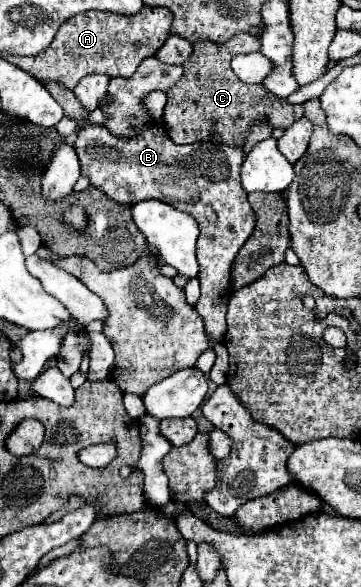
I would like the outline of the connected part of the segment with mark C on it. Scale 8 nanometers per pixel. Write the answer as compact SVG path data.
M240 33L234 39L230 39L226 45L216 45L212 41L196 41L194 43L194 51L190 55L190 59L182 65L184 67L184 75L180 77L180 81L168 89L168 103L164 107L164 127L168 137L174 143L196 143L196 141L212 141L212 143L224 143L224 145L236 145L236 147L244 147L250 127L256 125L258 121L266 121L268 125L275 128L288 128L294 121L297 121L304 115L303 104L290 104L288 99L282 99L278 95L272 95L270 91L264 91L264 85L246 85L240 83L240 79L236 79L234 71L230 69L230 59L234 53L253 52L253 46L259 46L259 39L249 33Z

